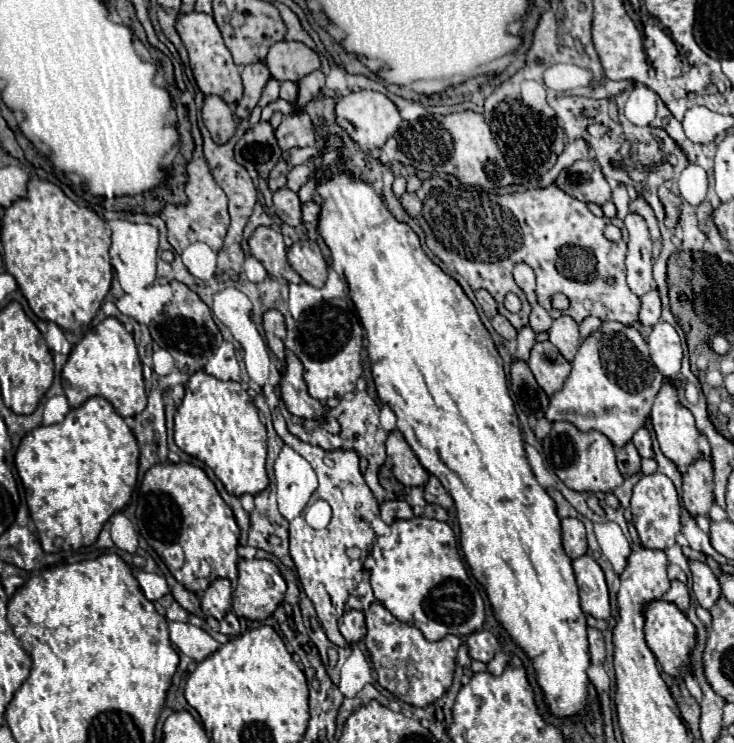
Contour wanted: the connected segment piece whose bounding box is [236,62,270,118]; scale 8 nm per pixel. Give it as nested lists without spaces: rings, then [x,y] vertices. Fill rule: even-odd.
[[[262,62],[256,64],[248,64],[242,70],[242,84],[244,84],[244,96],[240,98],[238,106],[236,106],[236,116],[238,118],[248,118],[252,108],[258,104],[260,94],[264,84],[268,82],[270,72]]]

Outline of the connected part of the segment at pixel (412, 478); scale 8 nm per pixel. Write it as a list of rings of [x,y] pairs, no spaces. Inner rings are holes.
[[[394,430],[388,434],[386,452],[388,452],[388,464],[394,472],[394,476],[398,478],[398,482],[402,482],[404,486],[426,484],[428,472],[426,472],[426,468],[422,468],[422,464],[418,462],[418,458],[406,444],[400,430]]]

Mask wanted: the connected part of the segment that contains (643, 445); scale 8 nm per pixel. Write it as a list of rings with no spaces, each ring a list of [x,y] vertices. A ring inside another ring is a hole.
[[[644,426],[632,436],[632,442],[634,442],[634,446],[636,446],[636,450],[638,450],[638,454],[640,454],[642,458],[654,458],[652,438],[650,438],[650,434],[648,434],[648,430],[646,430]]]

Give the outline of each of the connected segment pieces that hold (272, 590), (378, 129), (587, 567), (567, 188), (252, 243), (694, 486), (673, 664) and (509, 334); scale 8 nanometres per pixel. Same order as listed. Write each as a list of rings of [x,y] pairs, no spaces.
[[[238,560],[238,579],[232,608],[248,620],[266,620],[284,600],[286,582],[270,560]]]
[[[356,90],[356,92],[350,92],[348,96],[342,96],[336,104],[336,120],[338,124],[342,126],[342,118],[348,120],[352,126],[354,126],[354,140],[366,150],[366,152],[372,152],[380,146],[386,144],[386,140],[390,136],[394,136],[402,124],[402,118],[400,118],[400,112],[396,108],[396,104],[382,92],[374,92],[374,90]]]
[[[588,554],[572,560],[572,568],[574,568],[578,590],[580,590],[582,610],[586,614],[592,614],[594,618],[608,620],[610,602],[608,602],[608,588],[606,588],[602,568]]]
[[[576,160],[558,174],[556,184],[566,194],[584,202],[594,202],[598,206],[612,198],[612,188],[594,160]]]
[[[258,226],[248,240],[248,246],[250,254],[262,262],[262,266],[272,278],[294,284],[302,282],[302,278],[294,272],[294,268],[286,260],[286,244],[278,230],[268,226]]]
[[[698,456],[692,464],[688,464],[684,472],[684,482],[682,482],[682,500],[686,510],[696,516],[696,514],[708,514],[710,506],[714,504],[714,468],[712,460]]]
[[[652,600],[644,608],[644,638],[648,648],[654,652],[658,662],[664,668],[664,674],[670,678],[684,678],[682,664],[690,660],[690,652],[696,644],[696,628],[694,624],[686,618],[684,612],[676,608],[676,604],[668,600]]]
[[[496,314],[496,316],[492,318],[492,326],[494,326],[494,330],[496,330],[502,338],[506,338],[506,340],[514,340],[514,338],[516,338],[516,328],[512,328],[512,324],[510,324],[504,316],[500,316],[500,314]]]

